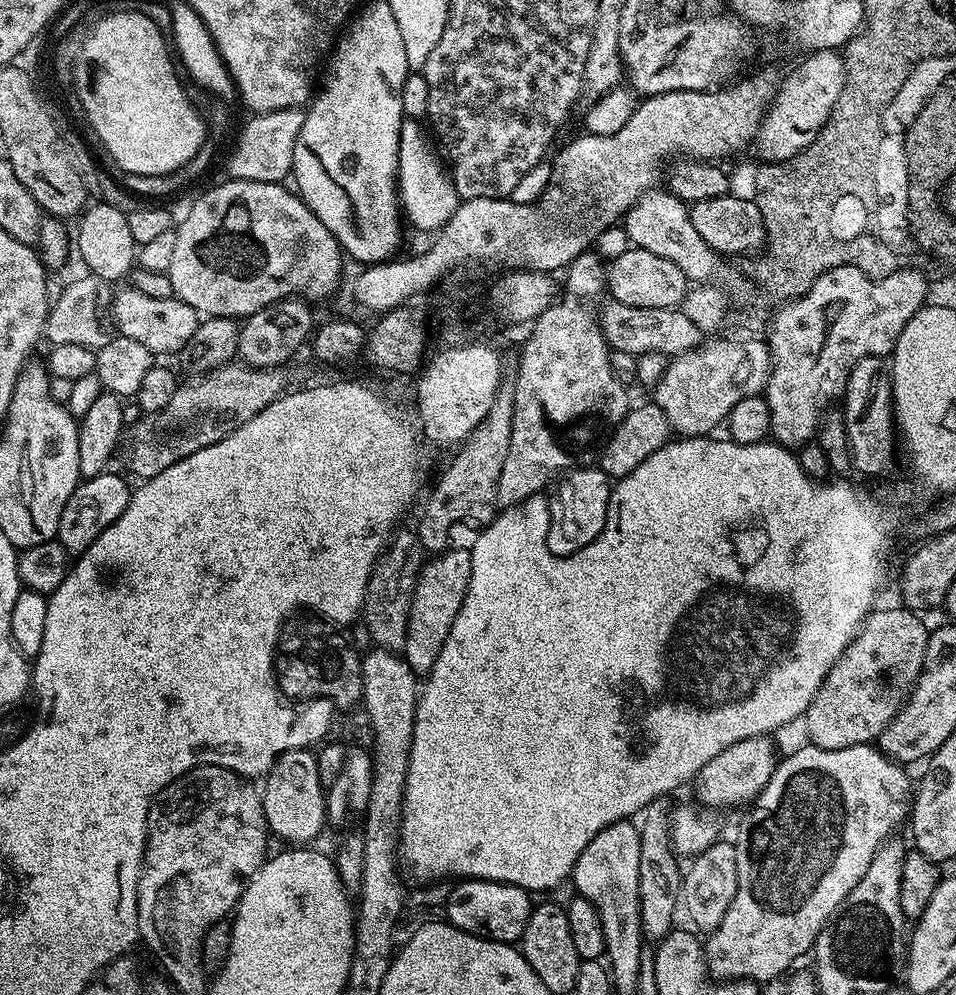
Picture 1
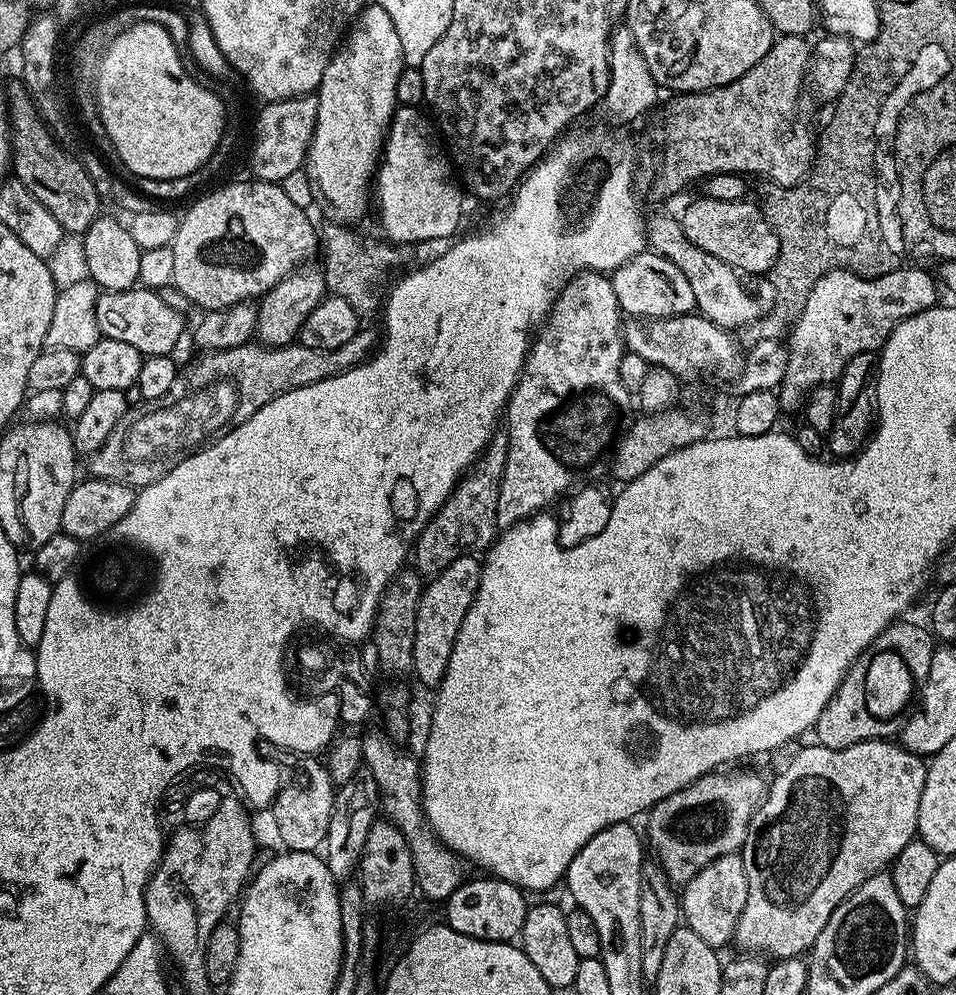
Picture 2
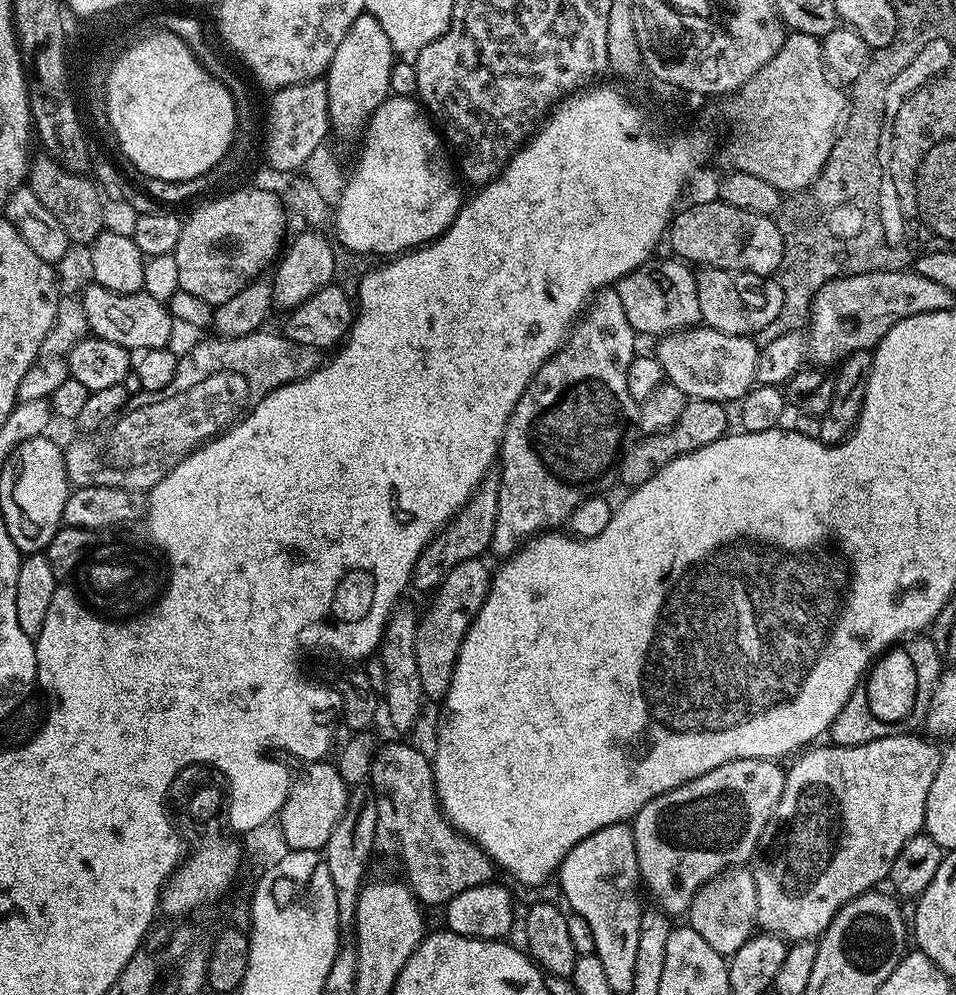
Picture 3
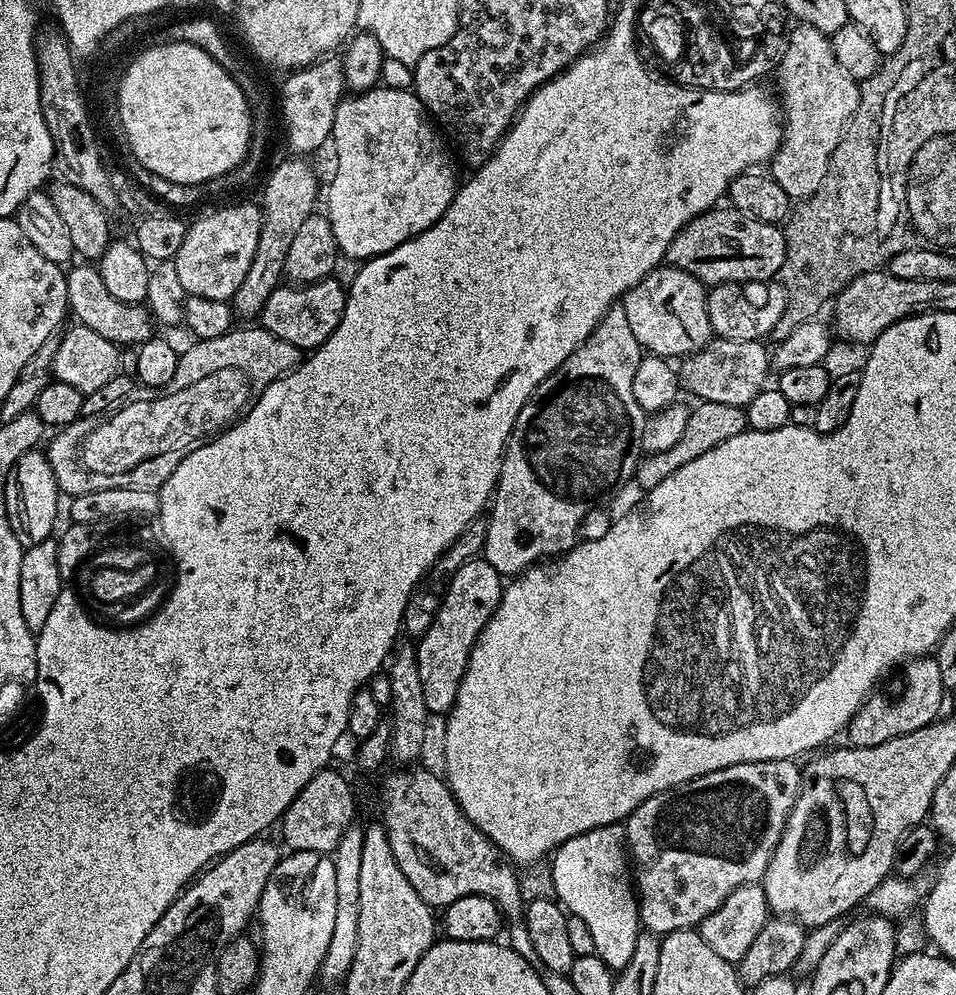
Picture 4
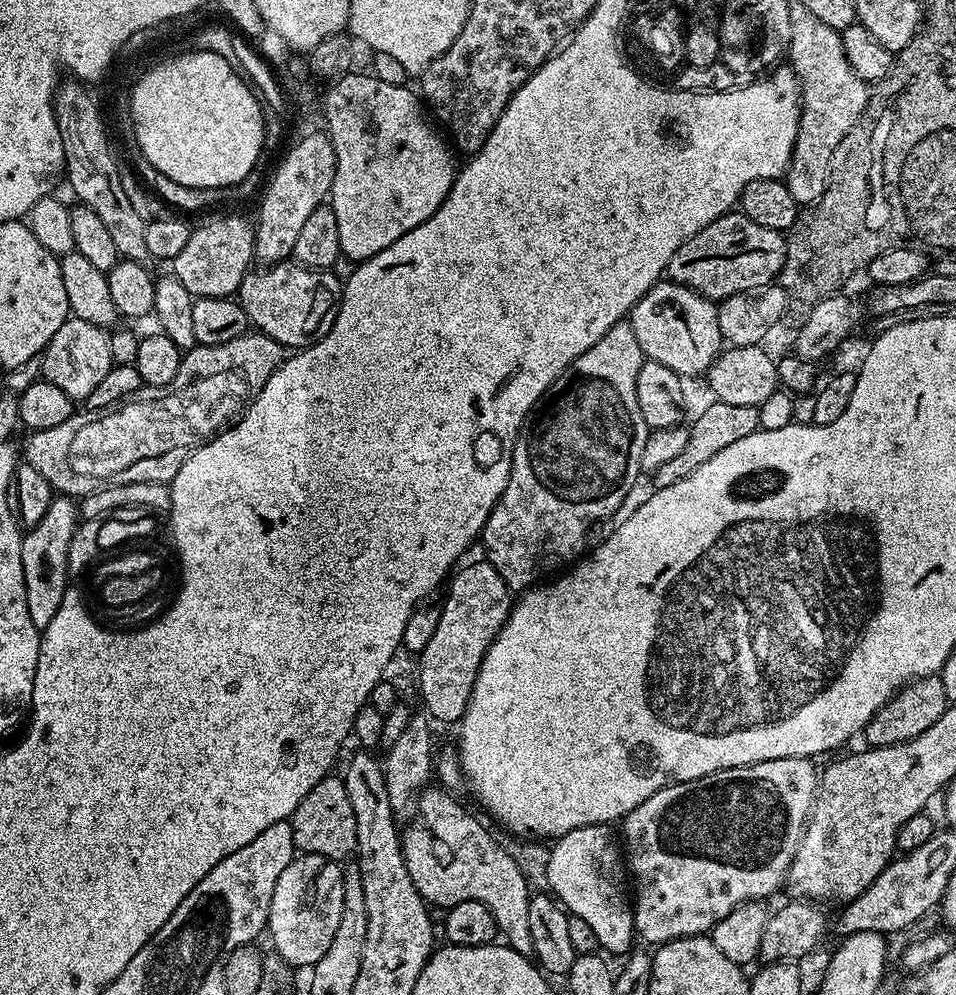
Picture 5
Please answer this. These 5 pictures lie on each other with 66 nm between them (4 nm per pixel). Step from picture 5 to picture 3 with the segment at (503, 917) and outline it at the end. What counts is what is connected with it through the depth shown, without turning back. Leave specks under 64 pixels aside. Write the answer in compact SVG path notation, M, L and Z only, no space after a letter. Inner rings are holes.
M388 742L384 743L377 749L374 762L371 763L371 774L368 779L369 785L376 796L376 809L378 810L378 818L380 828L383 831L387 831L392 837L395 838L398 850L400 852L400 858L402 864L406 870L407 883L413 891L413 895L416 897L417 901L424 906L439 906L447 905L449 901L454 899L458 893L462 893L463 890L468 890L472 886L478 886L482 884L489 883L493 876L492 874L496 872L495 865L492 863L492 860L484 851L481 850L479 846L475 844L475 841L472 841L467 836L462 835L457 831L455 827L445 817L443 816L443 809L440 807L439 801L436 799L436 783L433 780L433 770L431 759L428 754L424 754L422 751L402 742Z

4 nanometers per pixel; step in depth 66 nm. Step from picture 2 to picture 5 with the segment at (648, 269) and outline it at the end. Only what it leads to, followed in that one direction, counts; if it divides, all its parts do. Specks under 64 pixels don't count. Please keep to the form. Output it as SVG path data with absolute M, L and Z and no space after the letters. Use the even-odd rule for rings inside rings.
M662 278L633 306L630 313L630 323L634 330L634 338L638 338L638 346L642 346L645 357L654 362L662 362L662 366L670 366L682 378L688 376L703 377L717 356L722 351L724 339L718 330L718 307L713 301L700 296L674 281Z

